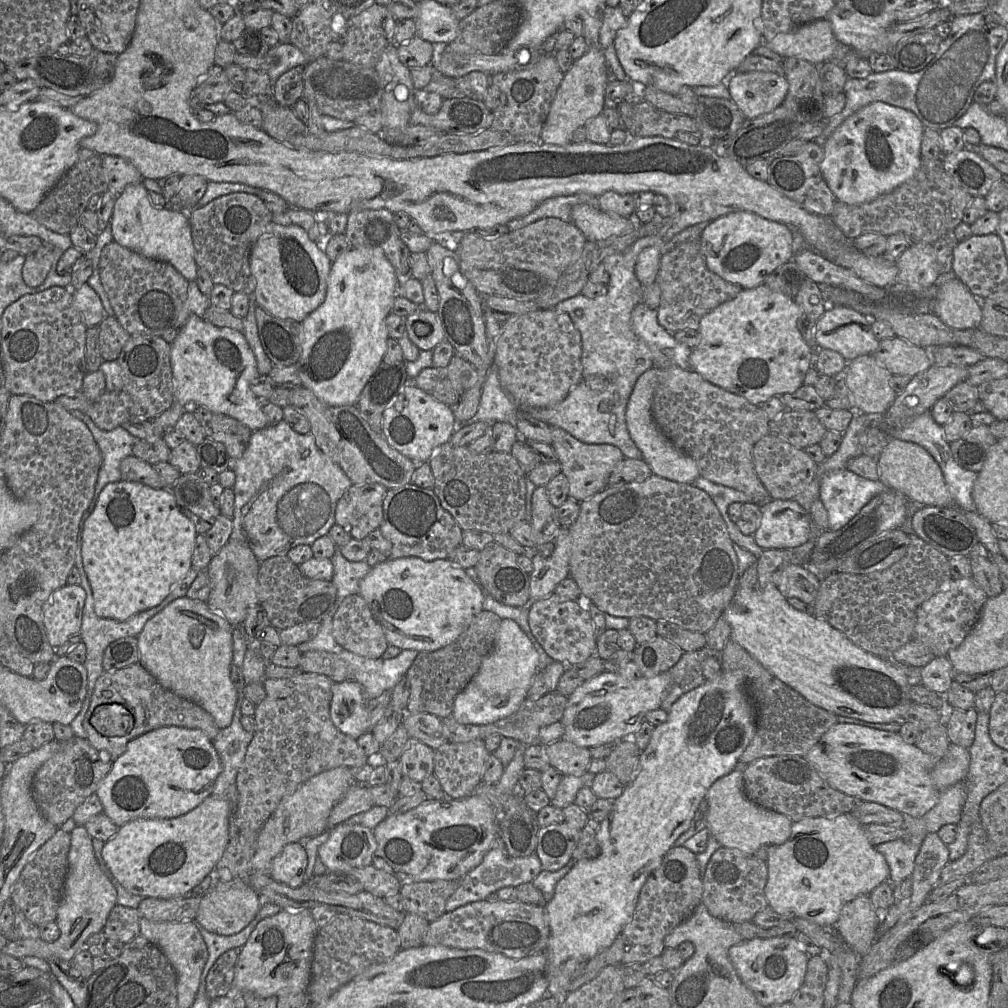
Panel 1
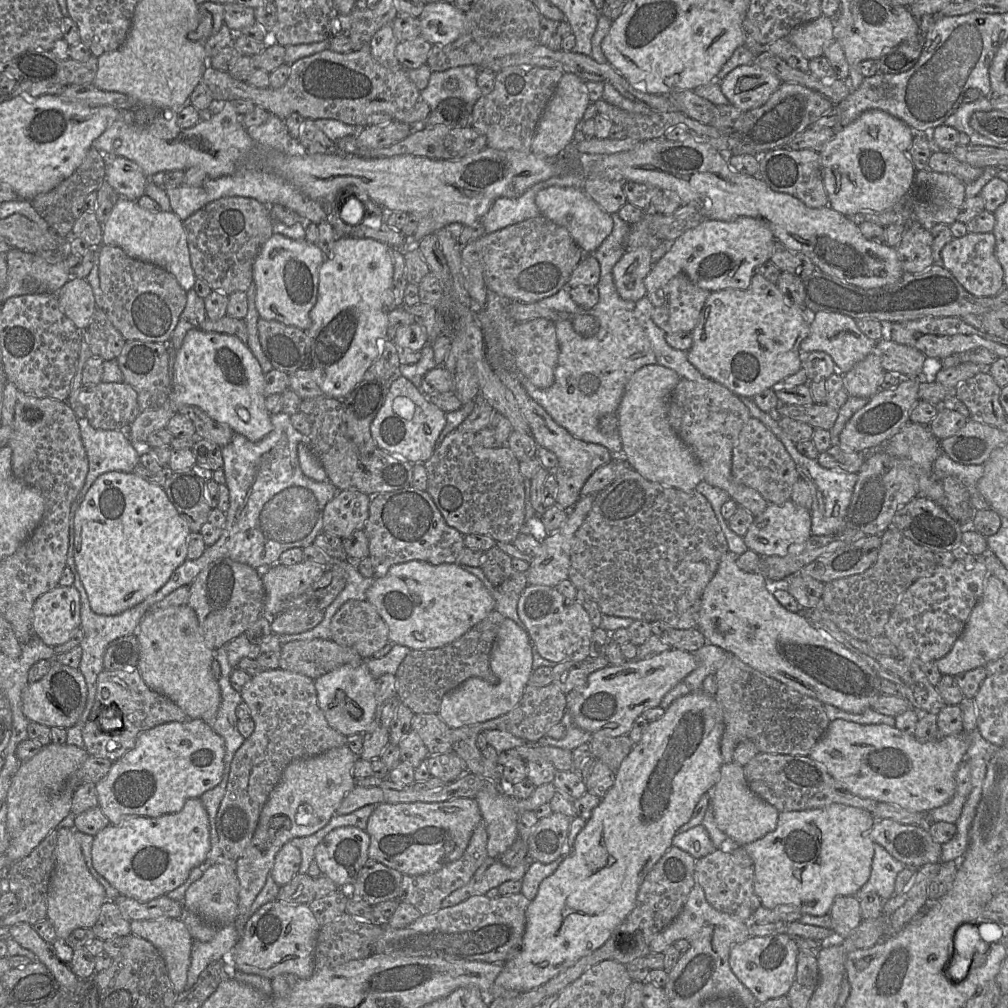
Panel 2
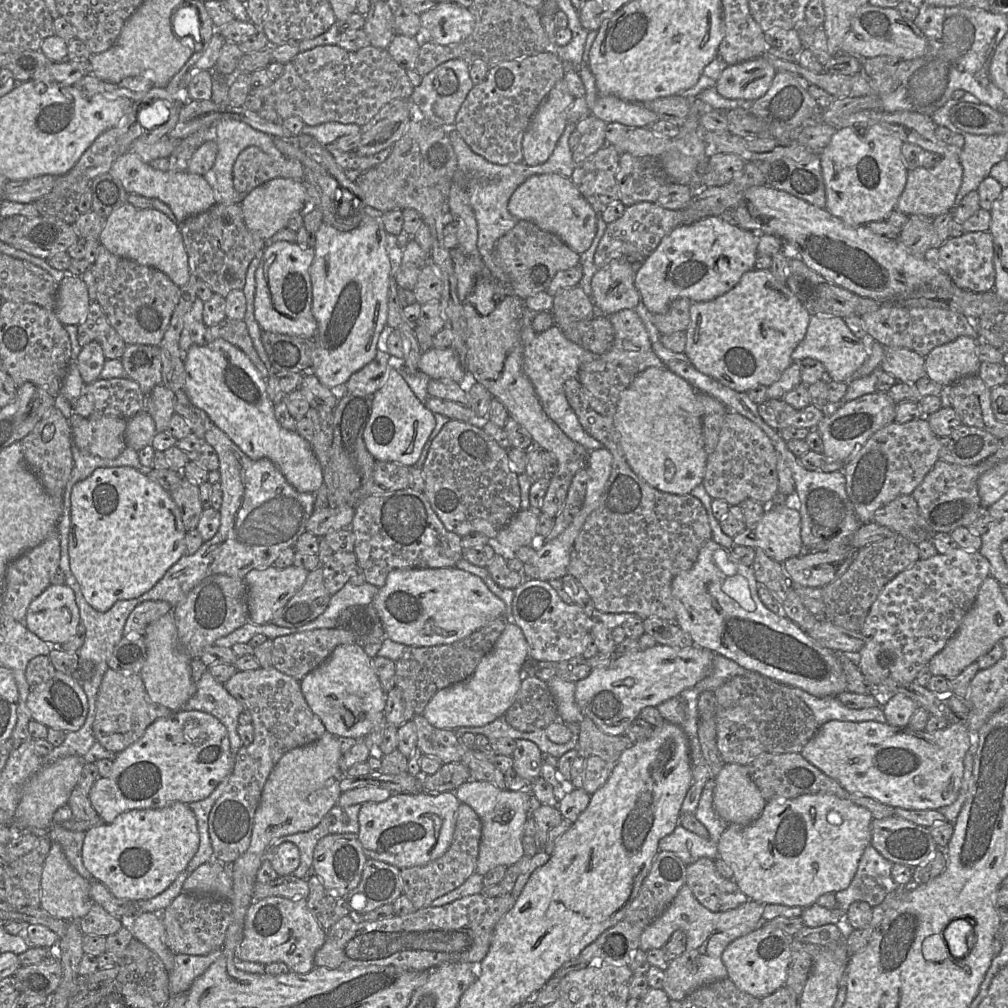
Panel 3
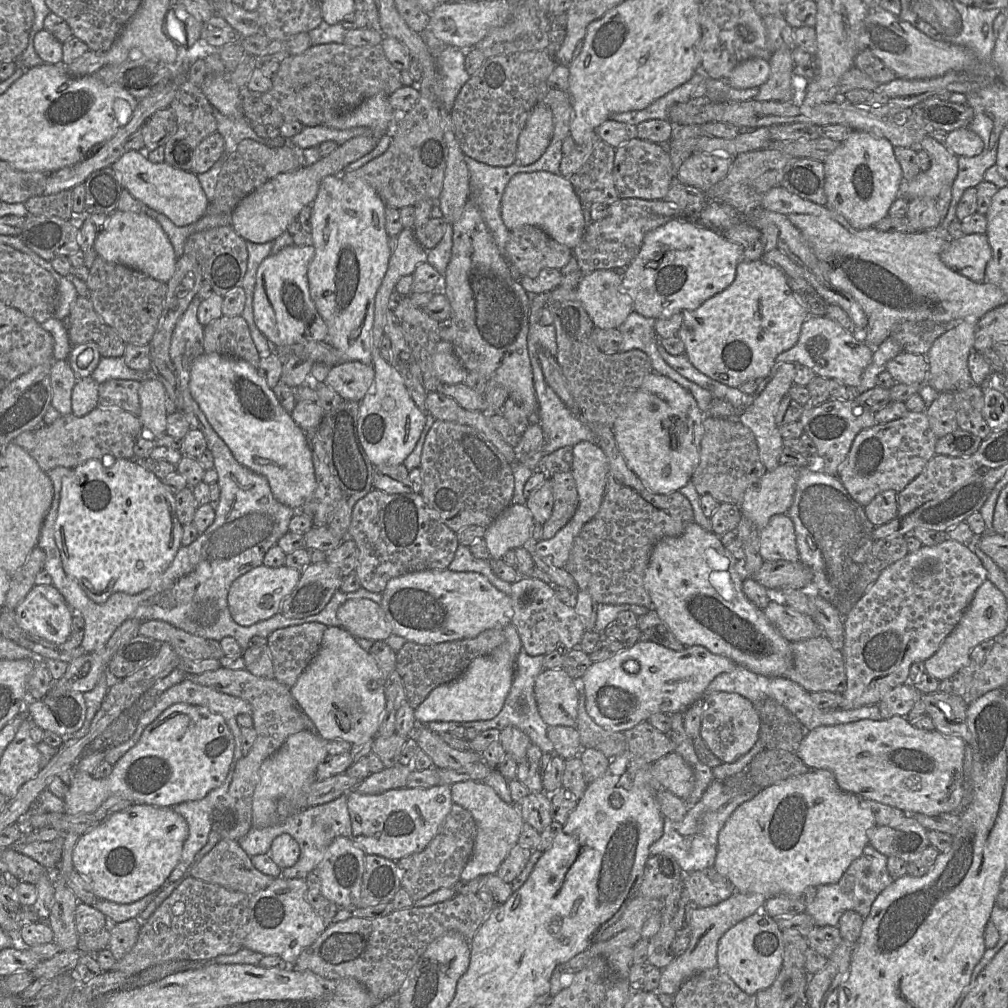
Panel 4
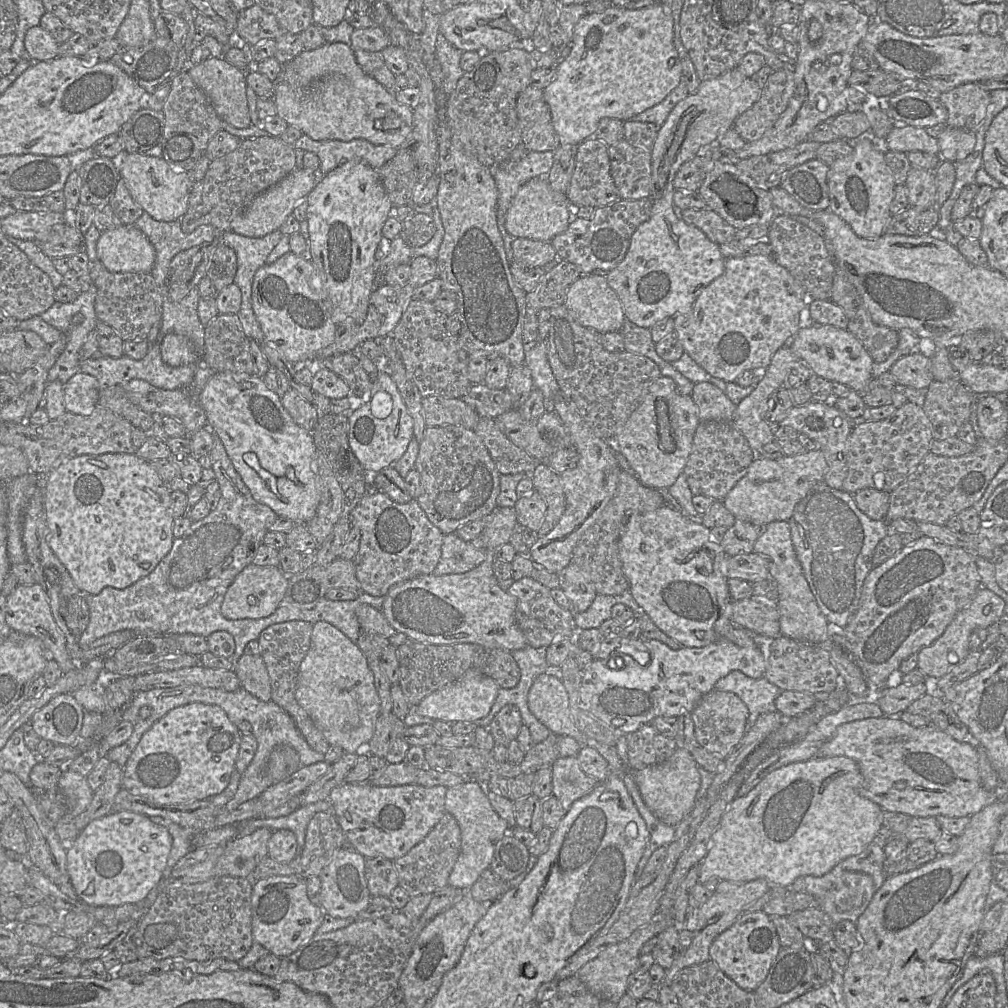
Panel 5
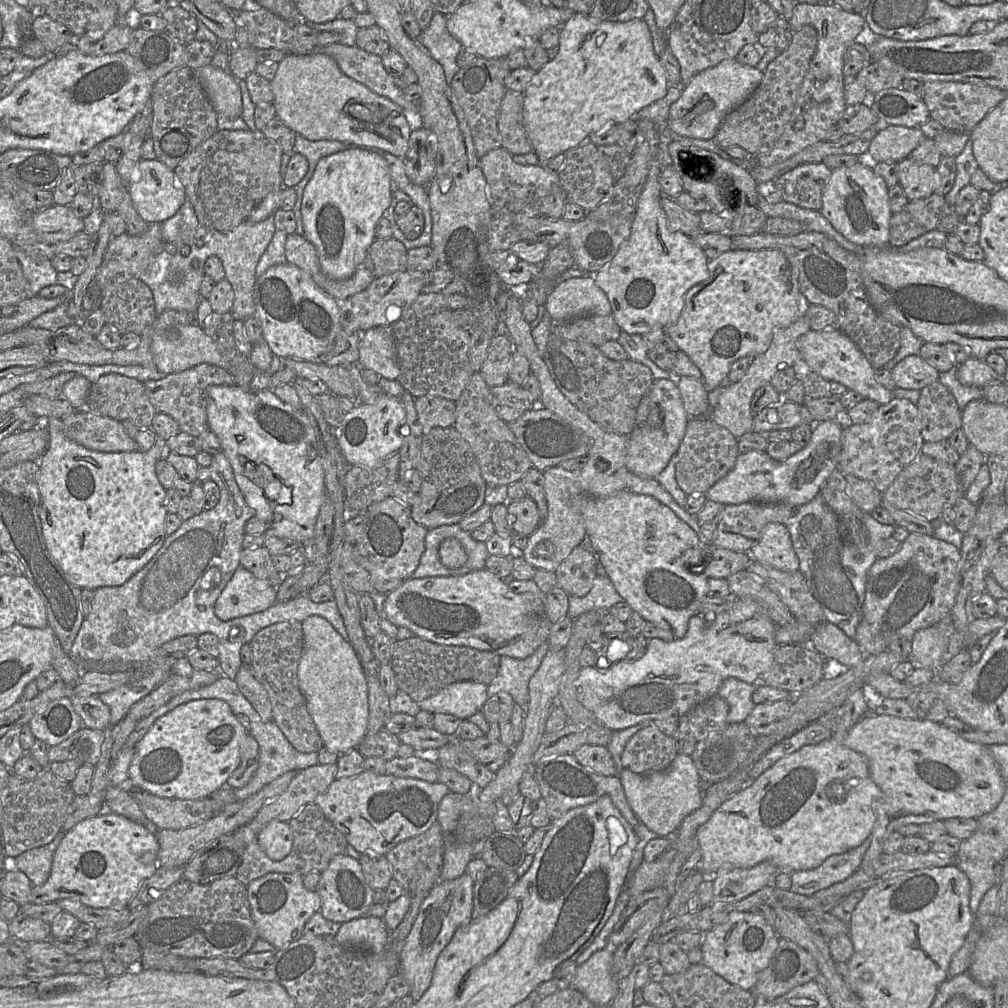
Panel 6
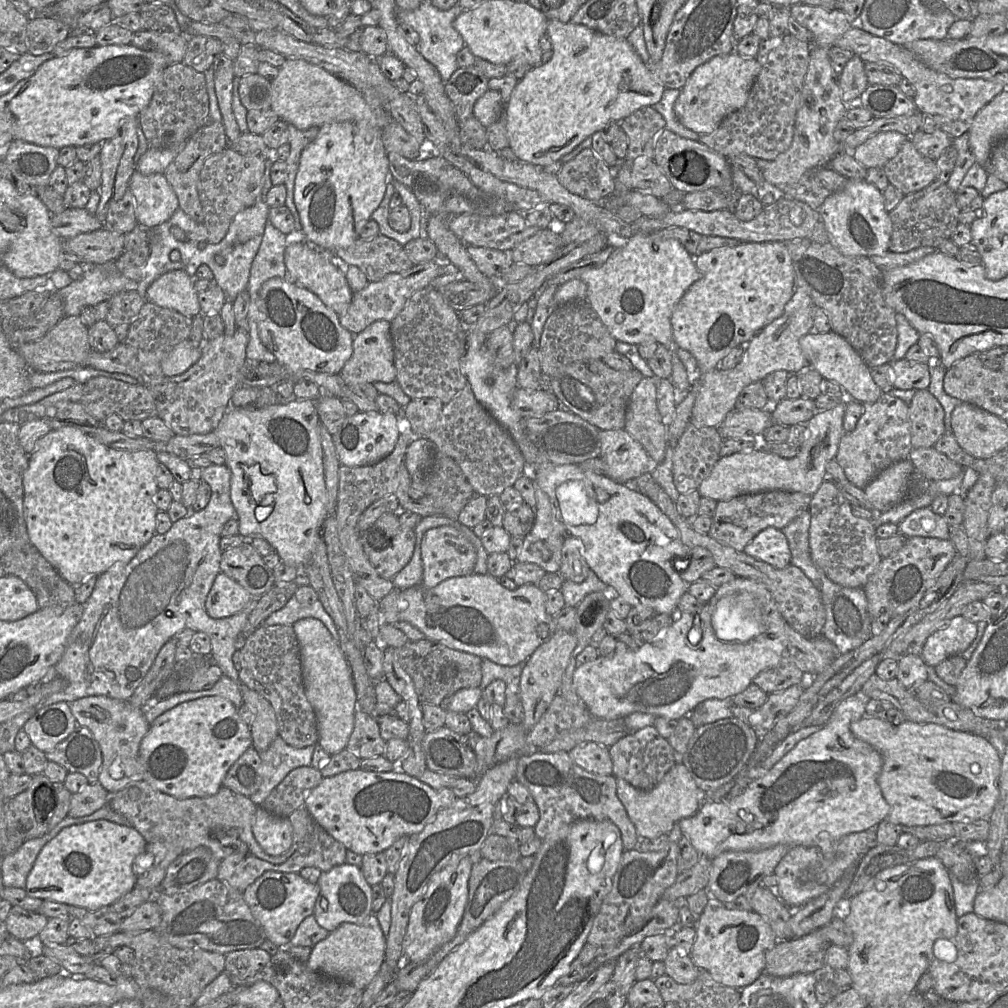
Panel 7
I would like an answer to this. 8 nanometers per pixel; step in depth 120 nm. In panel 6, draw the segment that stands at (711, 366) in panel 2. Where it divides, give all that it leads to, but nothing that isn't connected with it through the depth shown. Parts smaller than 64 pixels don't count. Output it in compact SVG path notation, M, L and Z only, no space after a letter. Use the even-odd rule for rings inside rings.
M776 249L762 250L729 250L707 263L709 278L693 286L685 296L685 304L677 321L667 327L669 335L677 344L680 351L686 353L703 375L703 385L710 392L720 385L727 385L727 376L732 363L742 357L756 357L767 351L776 330L788 327L803 313L804 297L800 294L798 284L798 269L790 264L783 252Z

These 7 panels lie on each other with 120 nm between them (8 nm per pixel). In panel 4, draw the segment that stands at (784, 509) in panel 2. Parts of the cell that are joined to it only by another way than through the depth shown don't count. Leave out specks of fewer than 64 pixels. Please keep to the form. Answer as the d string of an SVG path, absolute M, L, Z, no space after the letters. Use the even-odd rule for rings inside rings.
M787 513L773 516L768 524L759 530L759 551L764 561L799 561L794 523Z

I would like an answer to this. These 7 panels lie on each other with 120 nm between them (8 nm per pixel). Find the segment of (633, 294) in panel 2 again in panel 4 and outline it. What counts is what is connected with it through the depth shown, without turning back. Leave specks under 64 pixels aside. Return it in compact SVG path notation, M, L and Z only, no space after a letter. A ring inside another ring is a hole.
M626 269L596 270L581 278L577 296L595 327L618 328L634 311L633 299L622 284Z

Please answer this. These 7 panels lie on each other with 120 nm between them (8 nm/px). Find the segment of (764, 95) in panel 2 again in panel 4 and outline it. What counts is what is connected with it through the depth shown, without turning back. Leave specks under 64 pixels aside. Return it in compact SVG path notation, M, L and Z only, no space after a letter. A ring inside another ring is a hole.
M761 58L749 59L735 67L726 82L735 89L762 86L770 75L770 63Z

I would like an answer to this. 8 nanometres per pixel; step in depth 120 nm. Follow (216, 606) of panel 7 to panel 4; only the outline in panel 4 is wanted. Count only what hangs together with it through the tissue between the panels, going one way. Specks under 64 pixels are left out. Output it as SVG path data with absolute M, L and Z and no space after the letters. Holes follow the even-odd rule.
M258 566L237 578L228 592L228 608L233 620L241 626L251 626L280 613L282 602L299 582L301 573L287 566Z

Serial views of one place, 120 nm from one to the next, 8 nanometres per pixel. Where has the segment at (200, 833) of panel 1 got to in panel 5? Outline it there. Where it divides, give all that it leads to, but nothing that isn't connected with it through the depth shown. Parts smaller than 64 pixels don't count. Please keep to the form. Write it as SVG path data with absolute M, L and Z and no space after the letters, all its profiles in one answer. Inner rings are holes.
M131 811L111 812L108 815L93 820L81 832L79 832L78 836L73 840L70 848L66 851L66 868L70 882L77 896L89 905L117 907L127 903L138 903L143 900L160 882L163 876L163 871L167 866L171 847L172 837L168 830L165 827L152 822L148 816Z

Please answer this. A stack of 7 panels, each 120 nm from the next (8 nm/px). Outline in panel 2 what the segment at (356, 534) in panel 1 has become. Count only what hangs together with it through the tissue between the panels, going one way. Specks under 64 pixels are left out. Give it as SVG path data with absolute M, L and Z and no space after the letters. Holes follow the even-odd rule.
M338 491L324 508L322 532L344 539L356 530L363 530L370 502L371 496L360 491Z

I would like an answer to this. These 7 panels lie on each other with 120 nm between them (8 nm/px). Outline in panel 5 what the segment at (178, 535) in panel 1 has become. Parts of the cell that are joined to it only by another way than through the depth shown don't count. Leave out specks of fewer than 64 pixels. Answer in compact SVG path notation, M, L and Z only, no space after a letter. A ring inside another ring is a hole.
M136 454L82 455L64 461L46 476L48 543L85 595L96 595L105 587L127 588L150 574L169 553L175 539L170 492L150 463Z

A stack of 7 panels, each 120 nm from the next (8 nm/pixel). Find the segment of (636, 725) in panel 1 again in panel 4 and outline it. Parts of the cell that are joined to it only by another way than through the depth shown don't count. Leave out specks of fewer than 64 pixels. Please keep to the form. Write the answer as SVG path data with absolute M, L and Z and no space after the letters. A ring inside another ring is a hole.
M639 640L630 648L612 657L593 663L581 678L585 690L585 705L589 716L599 726L614 732L625 732L658 712L669 715L685 712L699 699L703 700L703 694L710 683L720 674L732 671L736 663L729 658L710 652L701 645L686 646L684 650L675 651L653 641ZM628 660L635 660L639 664L639 671L635 674L627 672L623 665Z

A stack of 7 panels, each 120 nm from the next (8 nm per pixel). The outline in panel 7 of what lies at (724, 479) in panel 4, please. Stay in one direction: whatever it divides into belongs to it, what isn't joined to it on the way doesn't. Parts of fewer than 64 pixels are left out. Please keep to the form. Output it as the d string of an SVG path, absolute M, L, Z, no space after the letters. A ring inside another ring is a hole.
M688 424L679 437L673 454L673 482L680 494L697 490L700 484L710 475L716 462L721 458L720 449L723 438L716 427L697 428Z

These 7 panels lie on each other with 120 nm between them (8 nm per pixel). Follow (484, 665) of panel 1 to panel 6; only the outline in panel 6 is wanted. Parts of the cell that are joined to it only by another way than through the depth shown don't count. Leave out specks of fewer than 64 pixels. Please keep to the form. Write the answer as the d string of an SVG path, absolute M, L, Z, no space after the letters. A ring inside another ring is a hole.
M456 682L417 704L421 710L452 714L464 720L482 710L488 699L487 688L488 685L479 682Z

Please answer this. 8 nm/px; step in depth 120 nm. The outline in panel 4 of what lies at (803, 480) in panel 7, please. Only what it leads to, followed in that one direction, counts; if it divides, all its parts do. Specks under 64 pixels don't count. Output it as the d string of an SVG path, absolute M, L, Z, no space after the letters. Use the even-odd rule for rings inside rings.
M779 464L774 470L767 471L756 485L745 492L739 504L742 516L749 519L758 530L761 530L773 516L787 513L793 503L800 468L805 467Z

